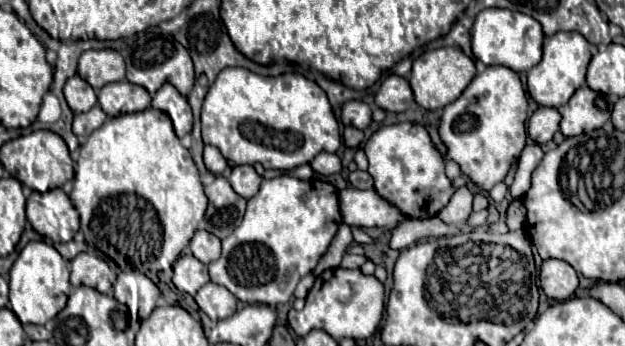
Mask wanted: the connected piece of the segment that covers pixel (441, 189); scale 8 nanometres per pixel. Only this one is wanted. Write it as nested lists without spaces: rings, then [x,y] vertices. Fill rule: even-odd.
[[[397,123],[381,127],[371,135],[363,149],[369,161],[367,171],[375,179],[375,191],[411,219],[437,215],[437,211],[449,201],[451,193],[455,191],[445,175],[441,153],[433,147],[425,127],[417,123]]]

